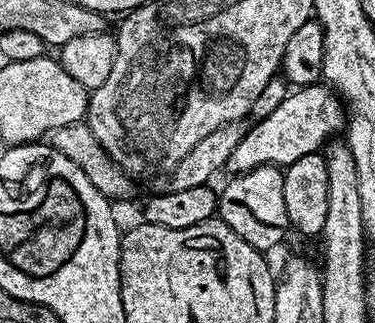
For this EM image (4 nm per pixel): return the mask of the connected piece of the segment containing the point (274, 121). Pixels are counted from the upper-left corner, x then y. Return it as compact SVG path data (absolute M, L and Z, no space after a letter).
M304 85L287 92L284 103L272 115L259 117L253 124L247 128L244 139L236 143L236 151L228 155L226 169L231 174L247 173L261 165L285 167L296 163L296 159L304 159L304 155L319 152L337 134L334 132L343 128L344 105L329 85Z

